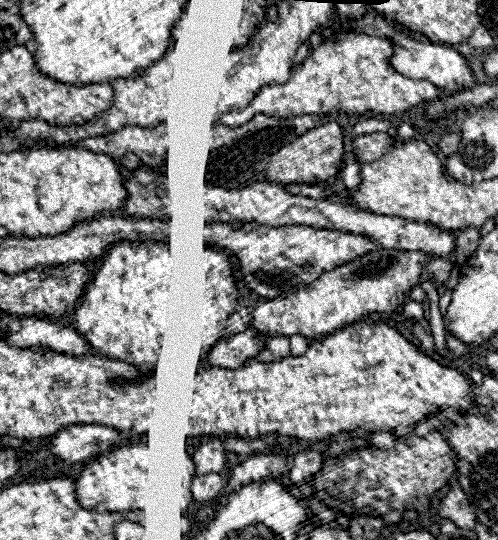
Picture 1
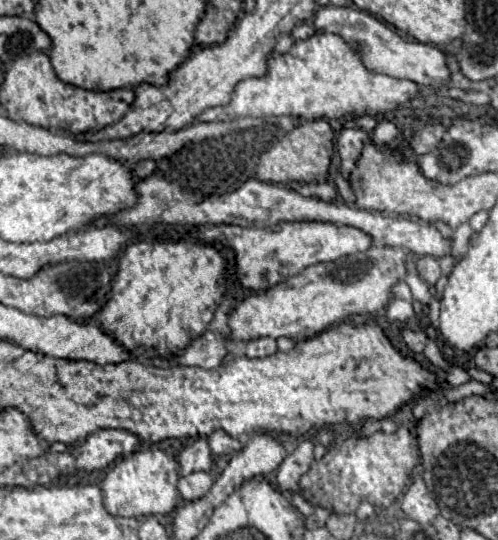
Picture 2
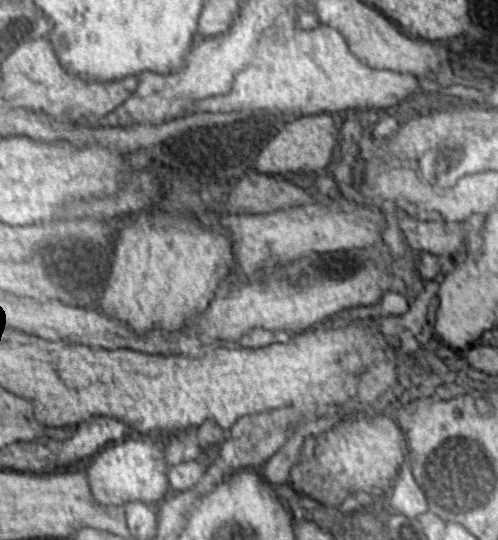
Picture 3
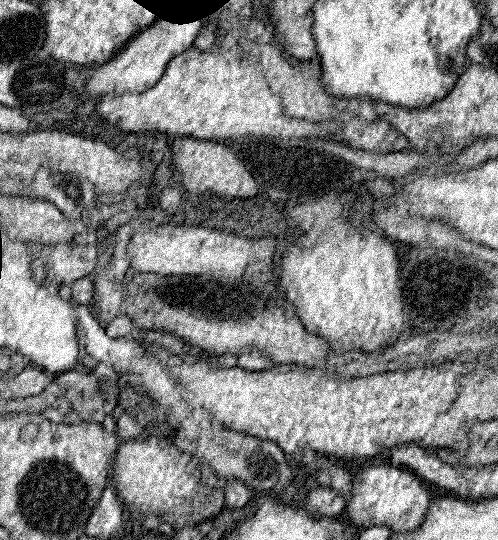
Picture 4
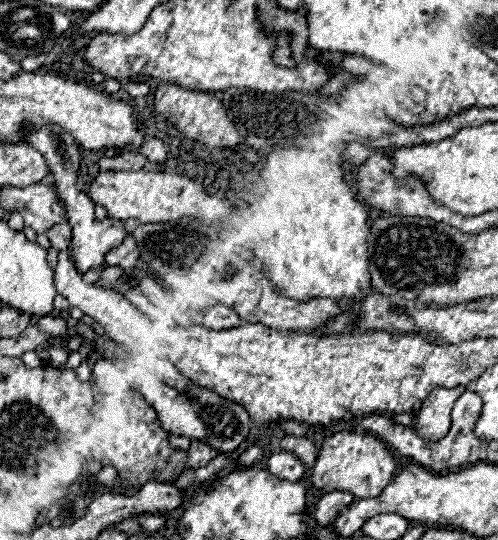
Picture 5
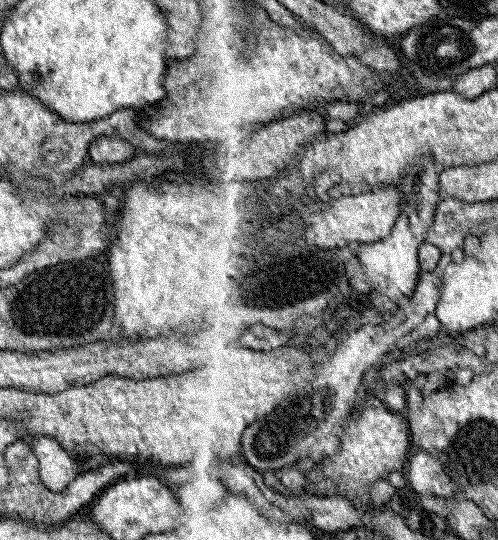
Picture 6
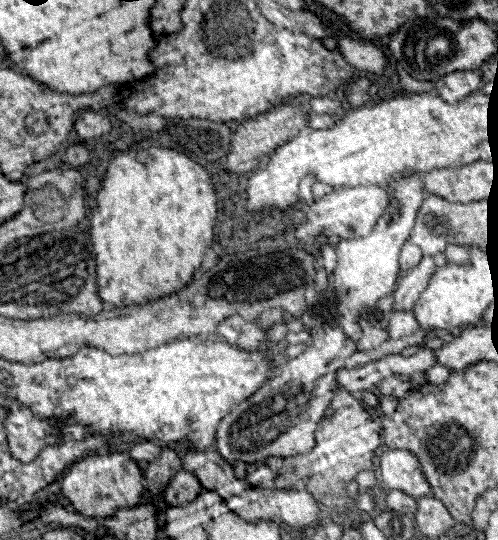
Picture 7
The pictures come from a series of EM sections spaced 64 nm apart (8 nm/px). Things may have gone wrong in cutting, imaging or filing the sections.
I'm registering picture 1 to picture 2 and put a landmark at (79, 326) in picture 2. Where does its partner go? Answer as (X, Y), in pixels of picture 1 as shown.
(57, 323)

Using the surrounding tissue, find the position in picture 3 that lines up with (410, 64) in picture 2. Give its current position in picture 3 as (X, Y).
(413, 60)

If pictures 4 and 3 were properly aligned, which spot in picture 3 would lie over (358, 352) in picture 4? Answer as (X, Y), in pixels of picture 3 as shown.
(155, 328)

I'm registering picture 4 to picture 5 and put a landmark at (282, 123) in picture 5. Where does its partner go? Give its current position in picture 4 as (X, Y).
(299, 172)

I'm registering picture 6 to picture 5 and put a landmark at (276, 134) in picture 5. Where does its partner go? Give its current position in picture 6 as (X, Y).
(207, 183)

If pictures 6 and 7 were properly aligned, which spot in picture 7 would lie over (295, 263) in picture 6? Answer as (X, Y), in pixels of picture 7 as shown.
(275, 258)

